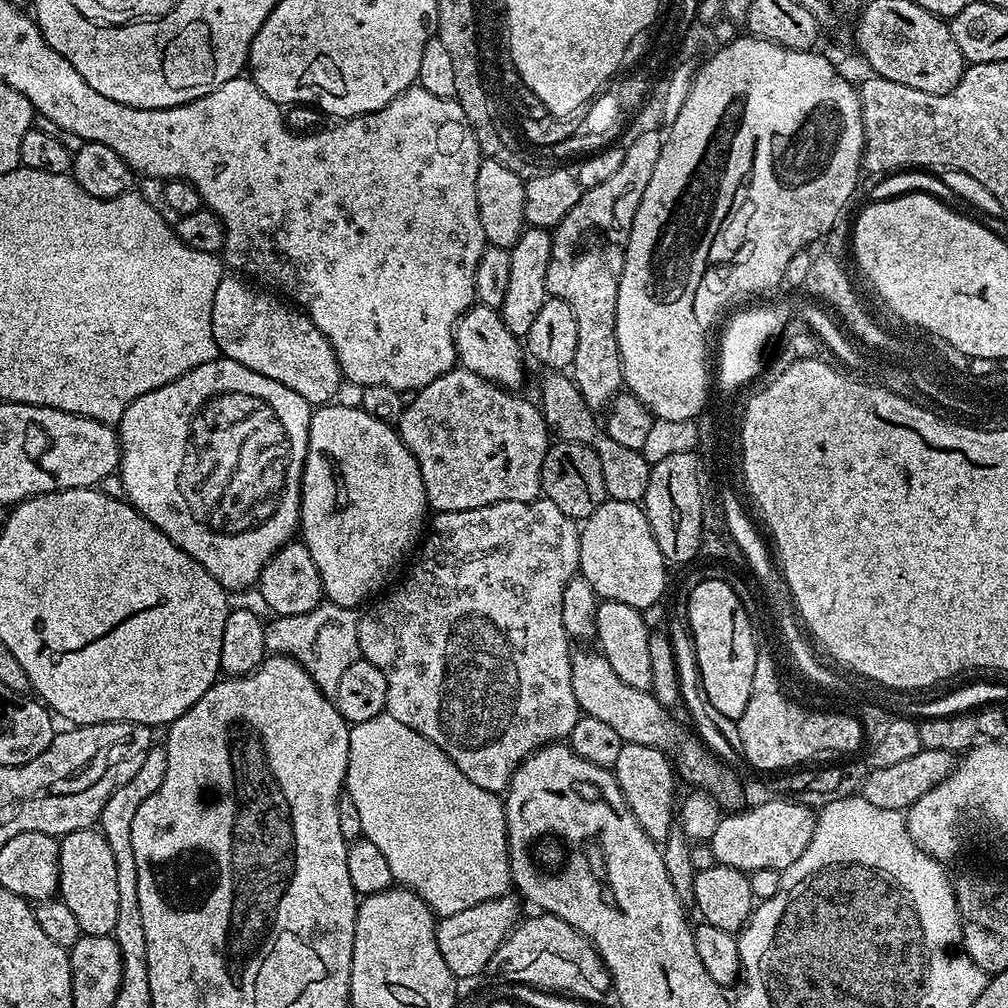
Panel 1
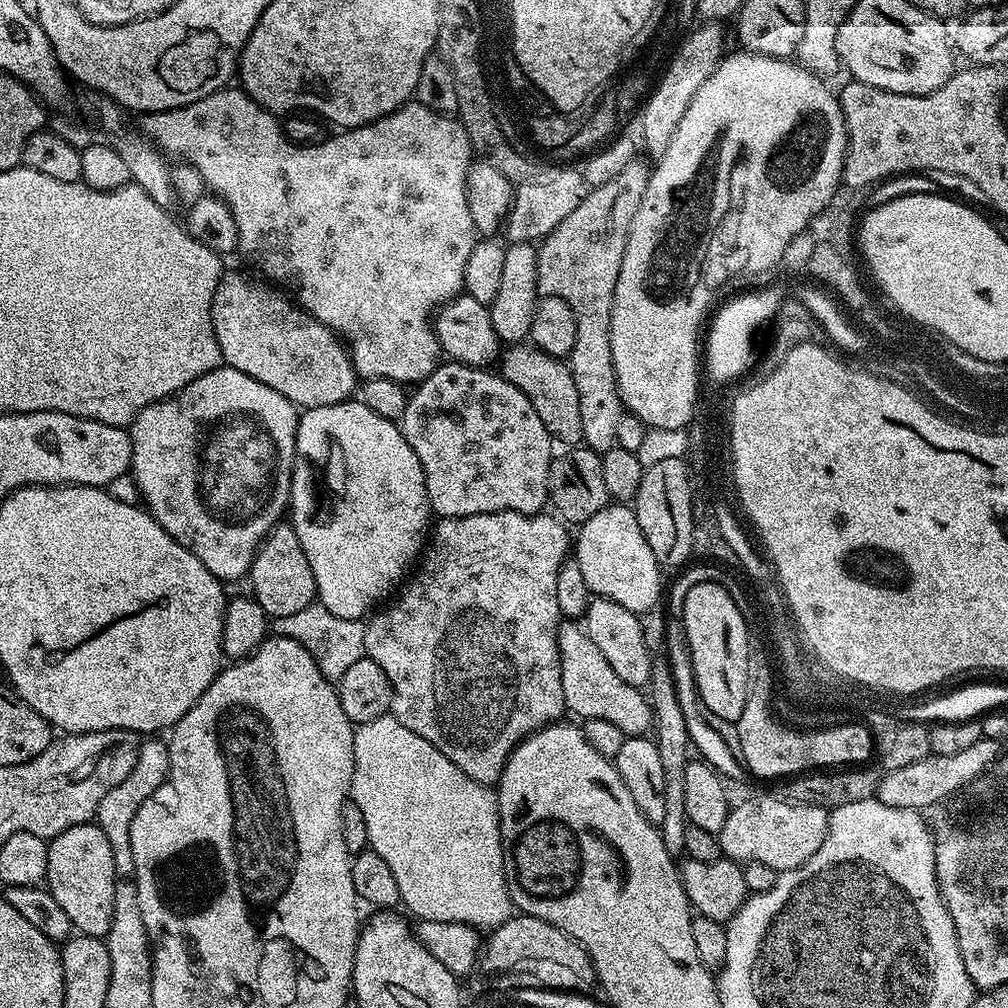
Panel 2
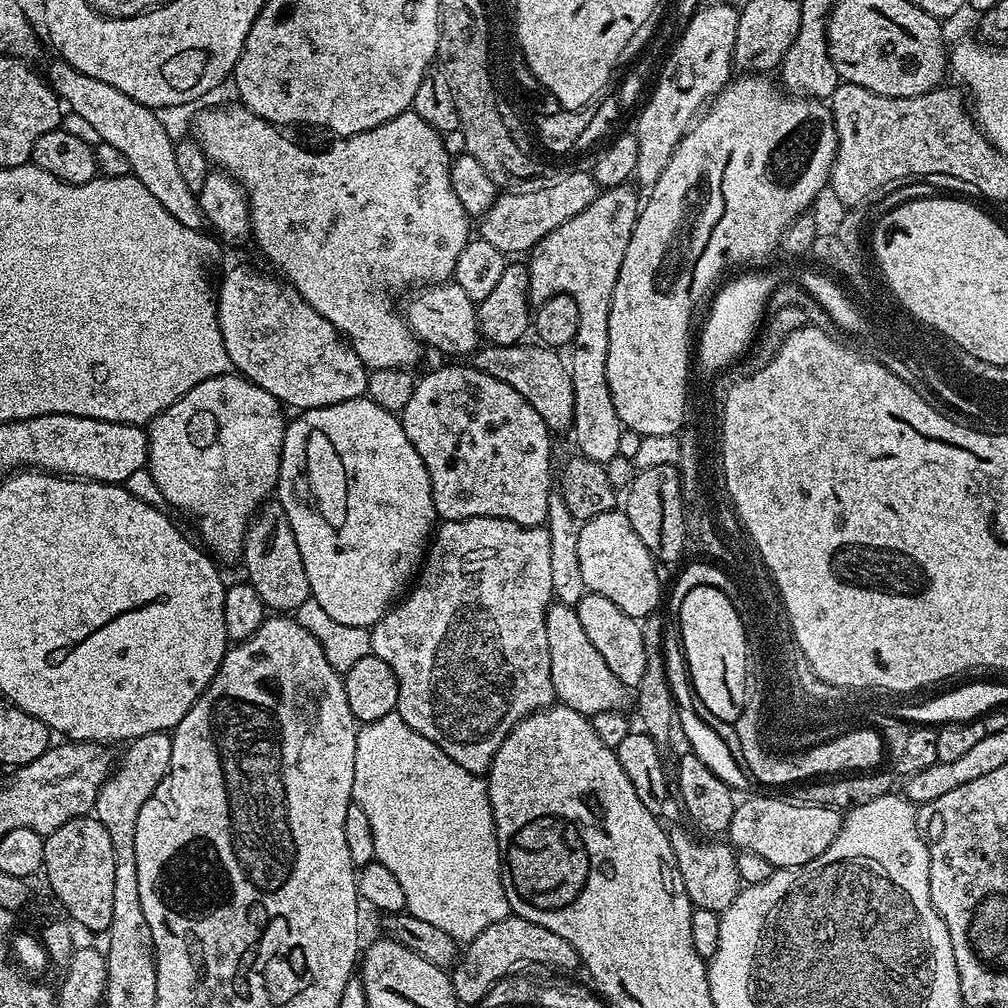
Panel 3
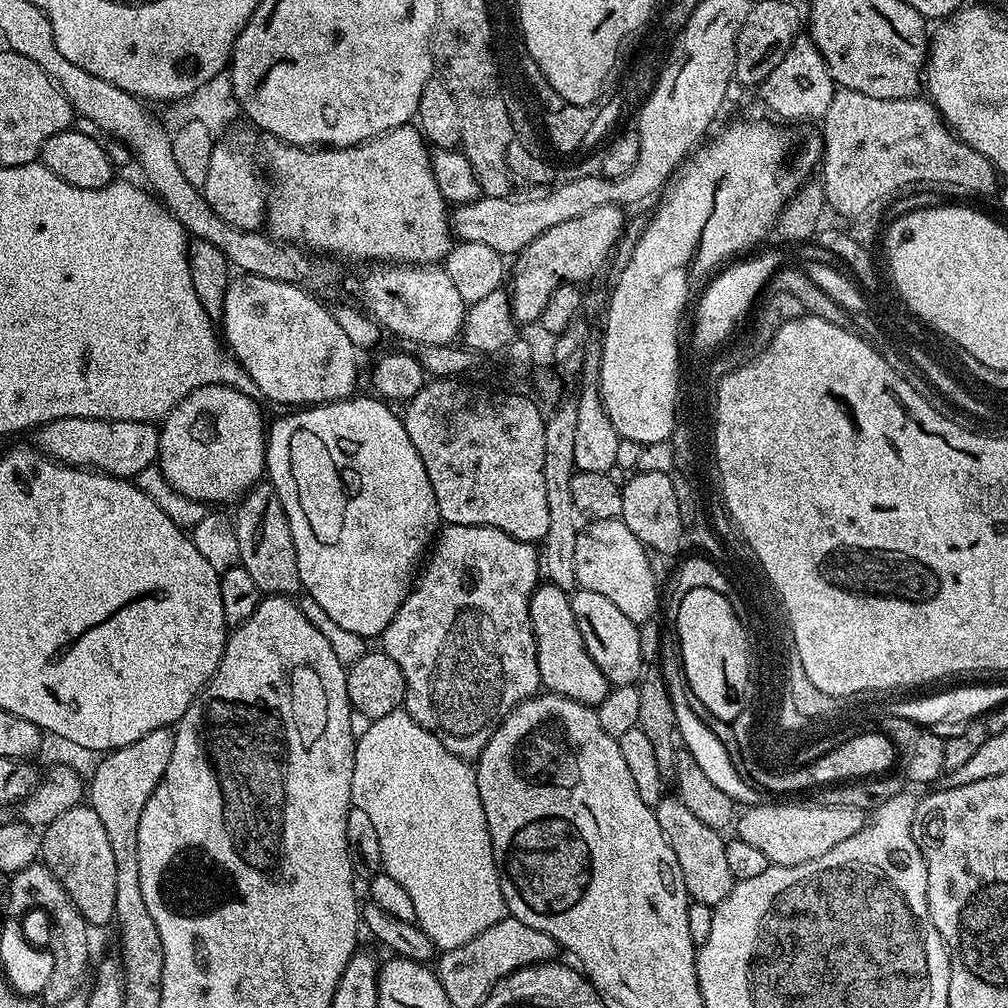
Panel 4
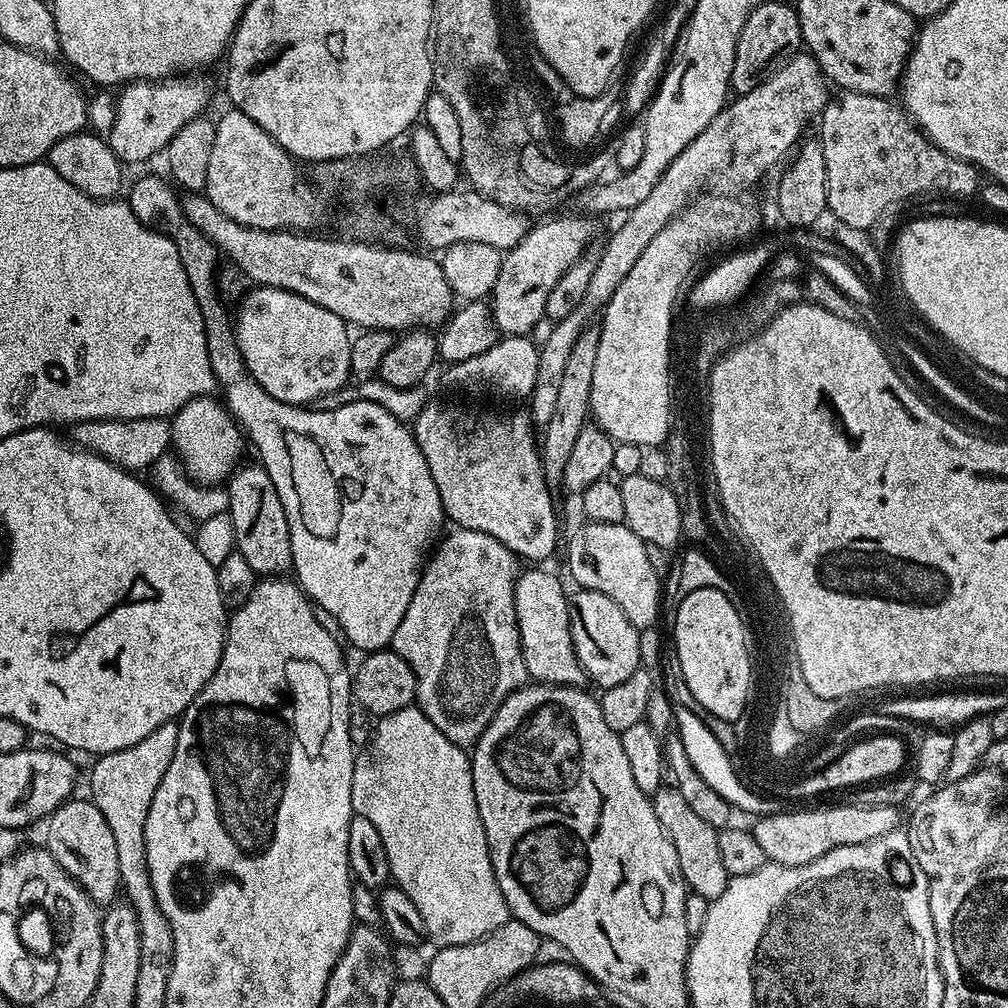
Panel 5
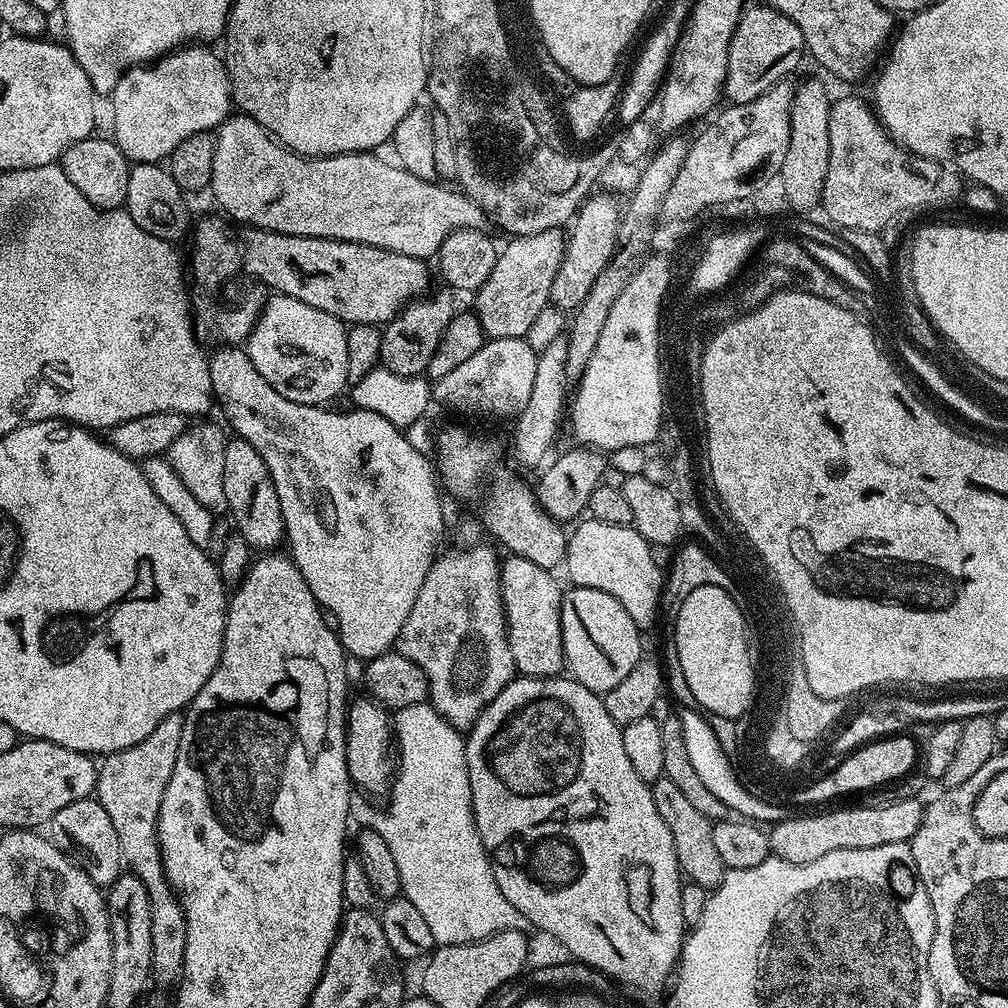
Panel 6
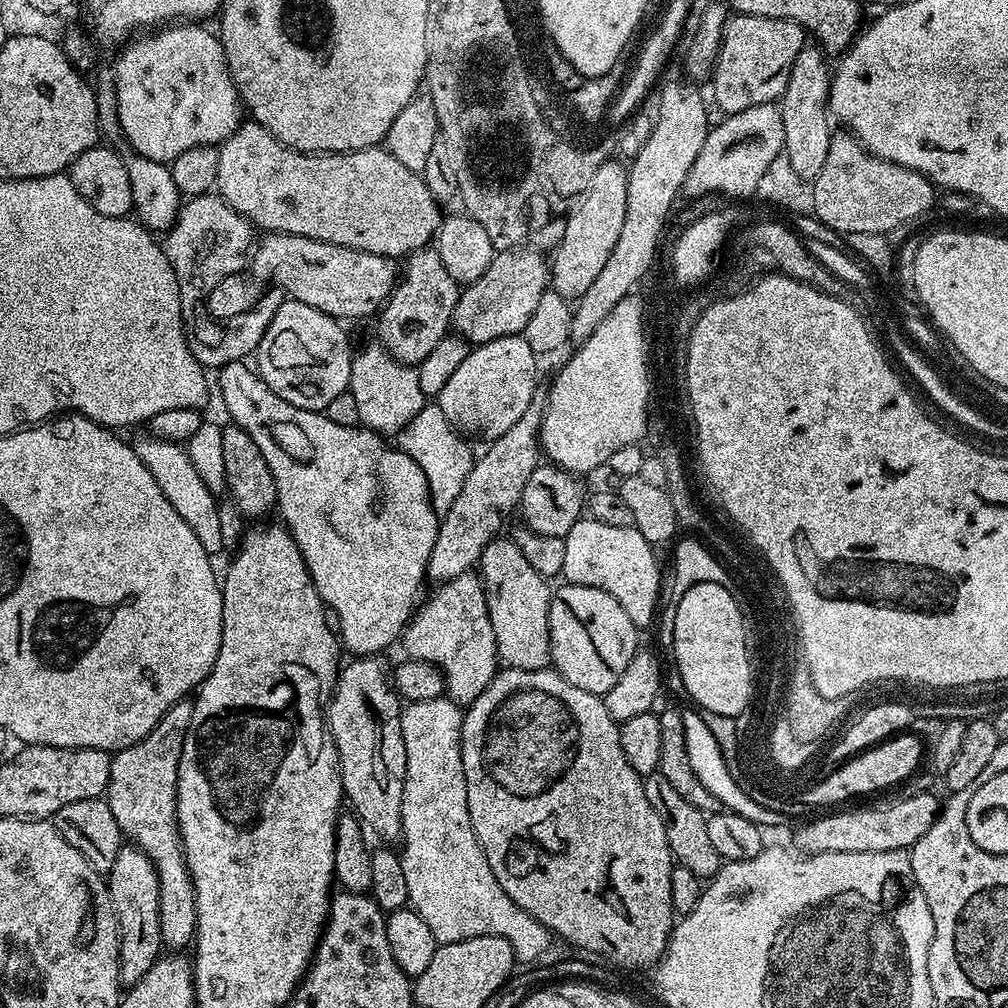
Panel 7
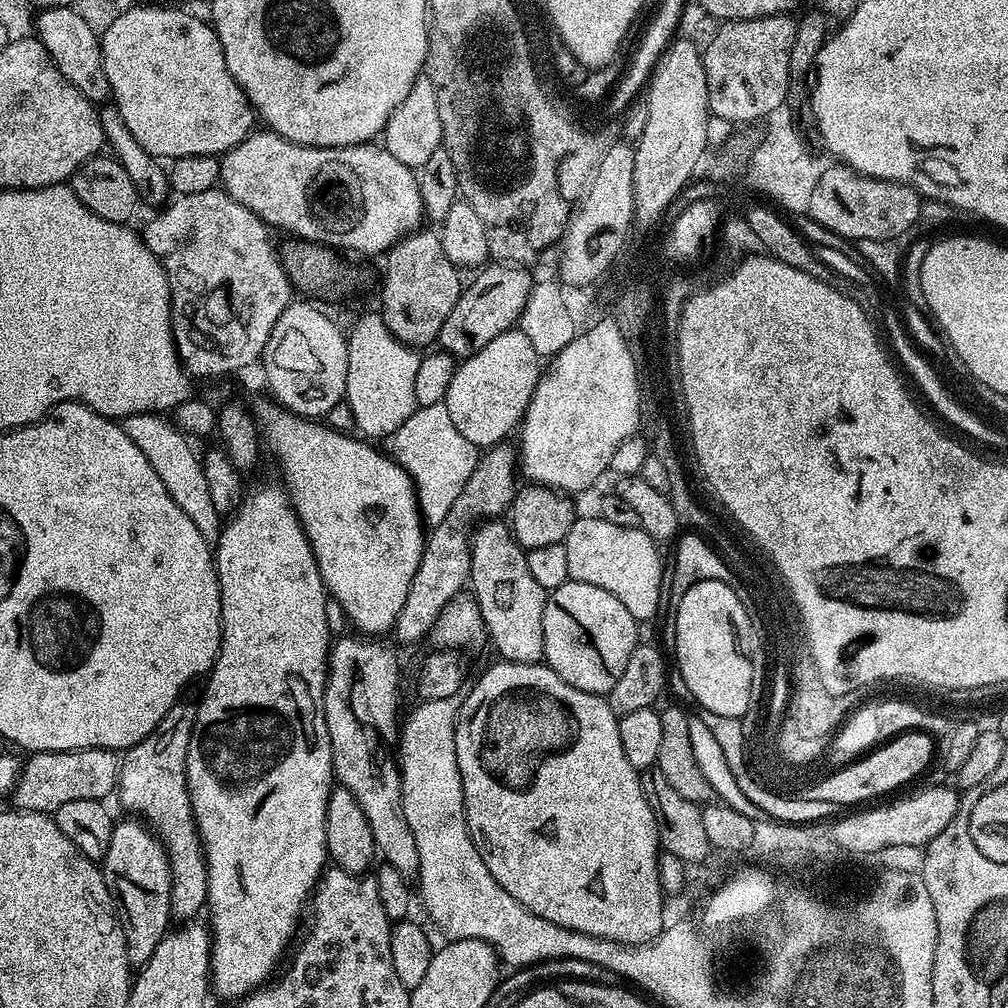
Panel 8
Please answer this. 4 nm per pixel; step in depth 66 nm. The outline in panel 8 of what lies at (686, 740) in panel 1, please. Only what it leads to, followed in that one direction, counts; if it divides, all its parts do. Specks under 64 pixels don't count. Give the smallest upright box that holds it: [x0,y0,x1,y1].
[471,519,546,664]

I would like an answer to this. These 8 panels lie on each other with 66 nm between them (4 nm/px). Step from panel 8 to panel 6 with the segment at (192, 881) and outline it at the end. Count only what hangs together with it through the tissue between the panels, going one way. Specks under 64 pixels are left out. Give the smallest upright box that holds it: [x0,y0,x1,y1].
[94,712,186,985]

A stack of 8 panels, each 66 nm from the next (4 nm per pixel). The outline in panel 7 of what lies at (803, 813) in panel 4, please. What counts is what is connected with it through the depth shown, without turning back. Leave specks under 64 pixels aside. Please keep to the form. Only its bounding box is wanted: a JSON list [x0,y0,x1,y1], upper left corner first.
[794,792,941,856]

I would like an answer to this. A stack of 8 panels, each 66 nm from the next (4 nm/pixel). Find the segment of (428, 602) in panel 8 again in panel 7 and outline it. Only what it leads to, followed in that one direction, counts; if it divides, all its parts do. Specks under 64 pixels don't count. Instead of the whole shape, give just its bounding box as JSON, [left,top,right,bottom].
[428,390,548,582]

